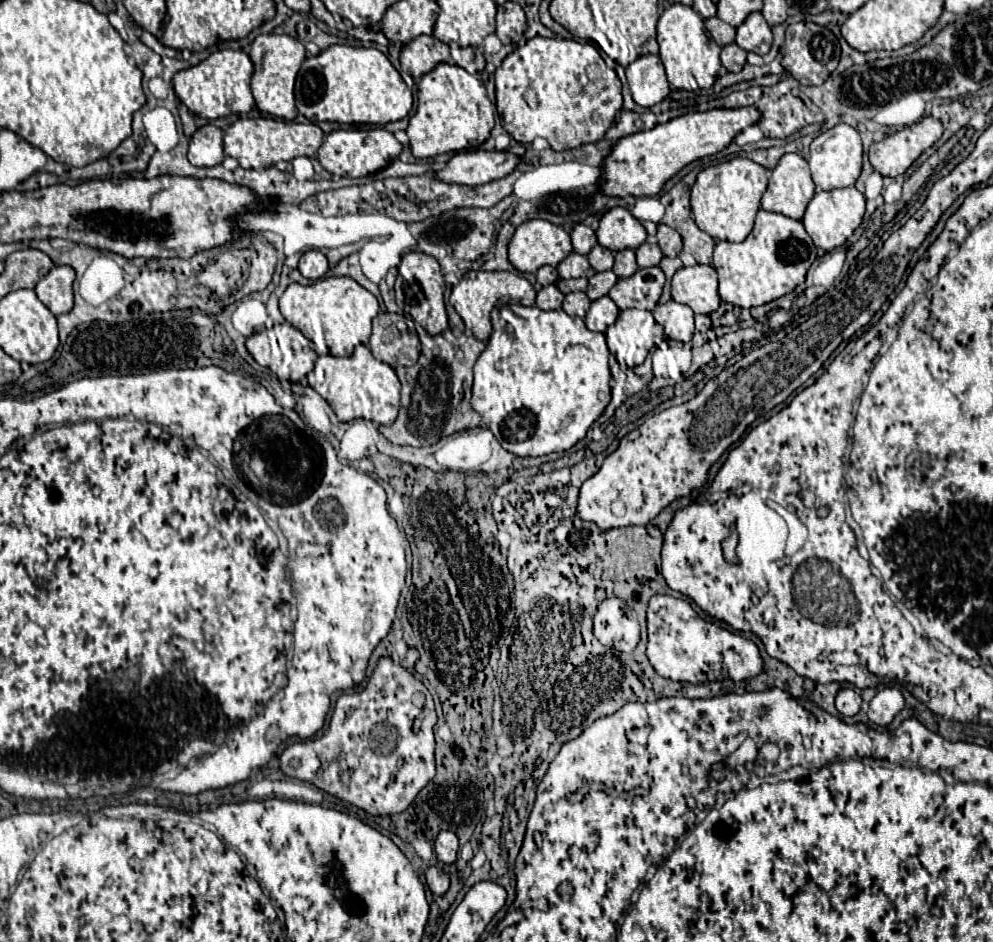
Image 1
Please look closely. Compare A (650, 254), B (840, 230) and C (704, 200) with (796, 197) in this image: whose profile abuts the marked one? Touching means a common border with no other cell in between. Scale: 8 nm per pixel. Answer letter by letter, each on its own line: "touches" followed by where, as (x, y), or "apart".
A: apart
B: touches (808, 204)
C: touches (764, 190)

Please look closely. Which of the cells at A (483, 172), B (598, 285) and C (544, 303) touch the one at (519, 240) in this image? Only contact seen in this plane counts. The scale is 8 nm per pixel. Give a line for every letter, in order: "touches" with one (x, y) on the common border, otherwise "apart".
A: apart
B: apart
C: apart

